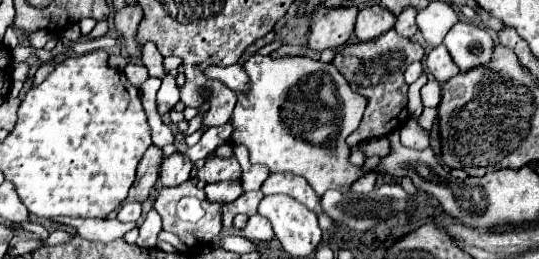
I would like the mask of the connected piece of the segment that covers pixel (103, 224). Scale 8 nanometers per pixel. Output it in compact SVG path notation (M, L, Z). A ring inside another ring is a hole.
M55 219L55 221L75 227L81 237L87 237L87 241L103 243L115 241L135 227L135 223L119 223L117 219Z

